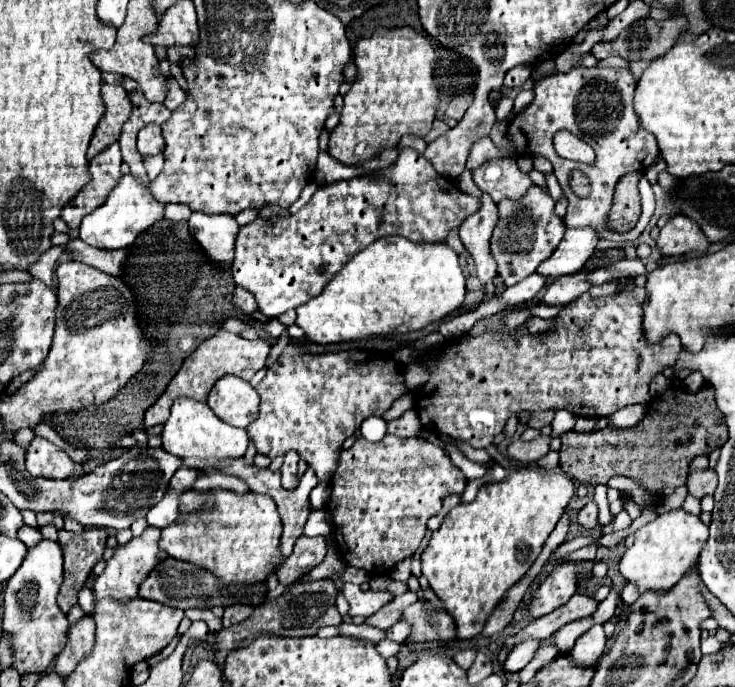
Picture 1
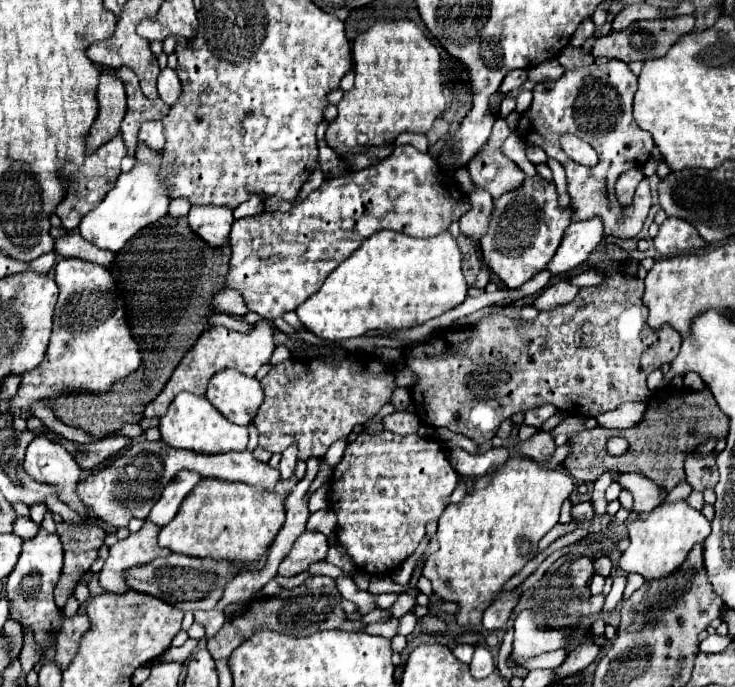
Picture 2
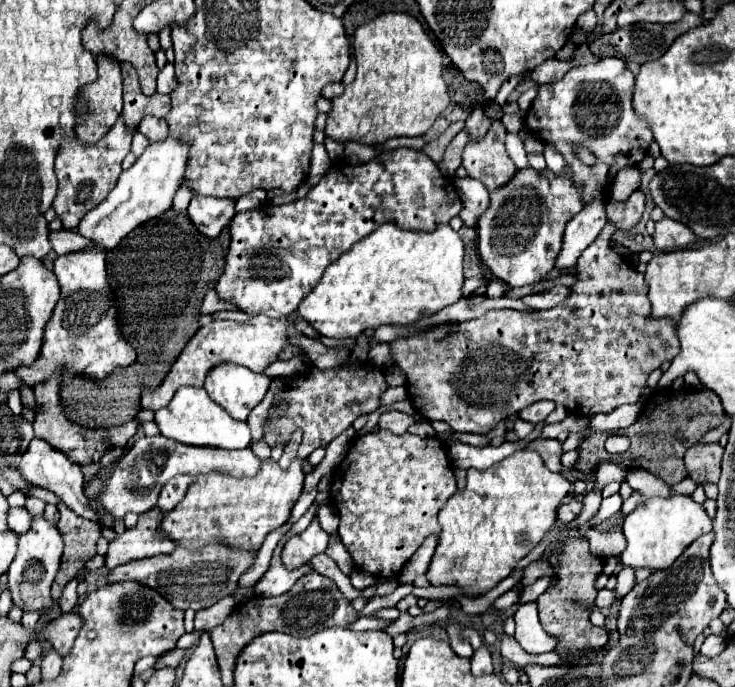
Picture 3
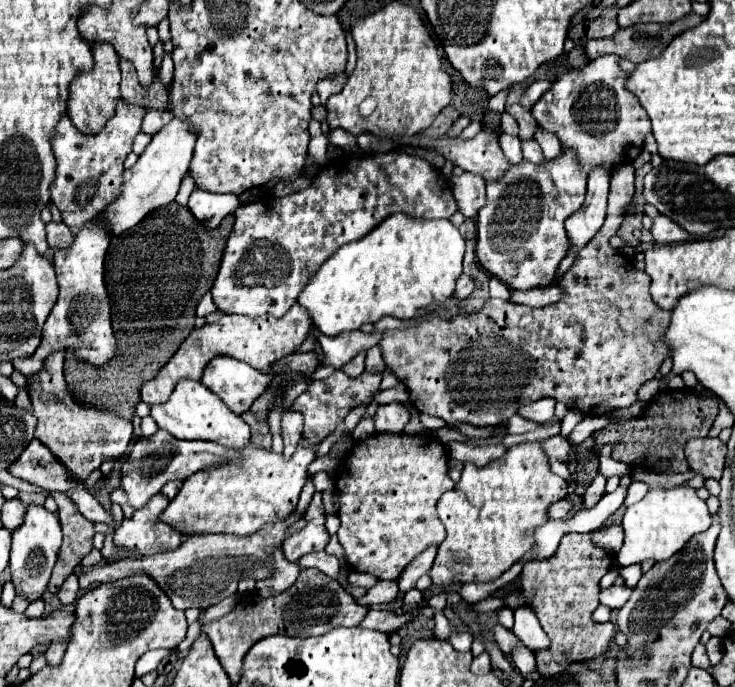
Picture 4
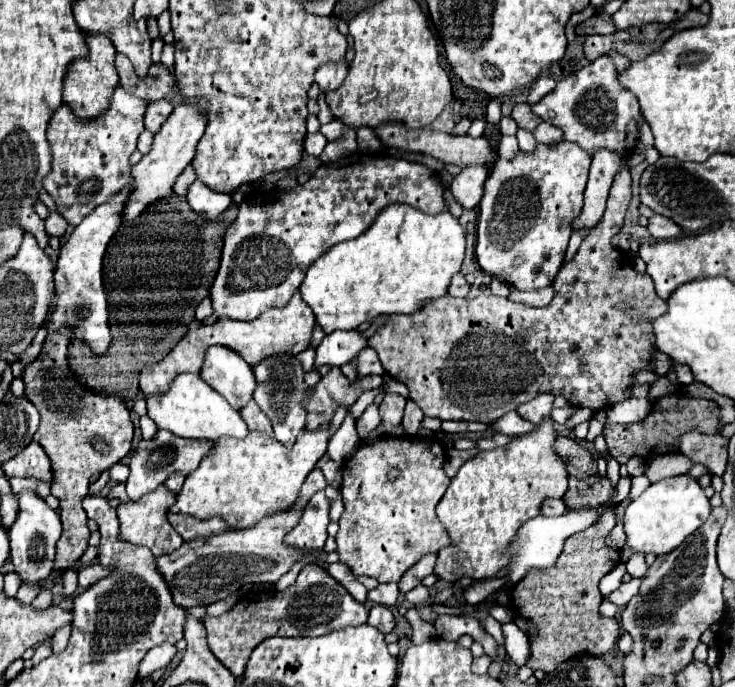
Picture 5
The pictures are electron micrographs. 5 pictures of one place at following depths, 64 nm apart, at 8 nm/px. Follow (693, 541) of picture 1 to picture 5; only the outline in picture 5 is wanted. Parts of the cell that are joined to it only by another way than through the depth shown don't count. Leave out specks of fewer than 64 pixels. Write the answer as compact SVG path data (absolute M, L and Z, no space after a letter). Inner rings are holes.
M688 474L668 476L650 484L640 498L632 500L624 514L624 530L628 542L622 550L622 560L628 560L628 552L642 554L664 554L676 548L686 536L690 536L710 514L710 500L704 494L704 488L698 484L698 478Z

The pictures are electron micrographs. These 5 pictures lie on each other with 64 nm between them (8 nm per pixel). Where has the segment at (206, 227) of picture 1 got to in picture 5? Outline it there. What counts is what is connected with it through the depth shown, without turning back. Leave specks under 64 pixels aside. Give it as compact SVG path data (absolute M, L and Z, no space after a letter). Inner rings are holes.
M194 180L186 192L186 200L196 210L200 216L206 216L206 220L212 220L218 216L218 212L224 212L230 204L232 198L228 194L218 194L200 180Z

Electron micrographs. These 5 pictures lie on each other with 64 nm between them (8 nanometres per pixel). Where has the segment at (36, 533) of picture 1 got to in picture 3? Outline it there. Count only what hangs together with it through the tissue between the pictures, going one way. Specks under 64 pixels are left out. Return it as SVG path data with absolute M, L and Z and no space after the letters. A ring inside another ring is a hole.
M10 508L8 510L8 528L16 534L22 534L30 528L30 512L26 508Z

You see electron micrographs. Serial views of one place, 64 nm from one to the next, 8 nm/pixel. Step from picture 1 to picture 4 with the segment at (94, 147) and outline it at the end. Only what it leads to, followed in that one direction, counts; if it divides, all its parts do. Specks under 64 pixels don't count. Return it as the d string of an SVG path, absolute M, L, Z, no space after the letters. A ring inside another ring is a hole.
M92 44L92 54L94 54L94 66L90 72L80 72L74 76L70 82L70 94L68 94L68 116L72 118L72 124L82 130L84 134L100 132L104 124L108 122L110 114L116 108L116 100L120 98L120 68L116 56L116 50L112 44Z

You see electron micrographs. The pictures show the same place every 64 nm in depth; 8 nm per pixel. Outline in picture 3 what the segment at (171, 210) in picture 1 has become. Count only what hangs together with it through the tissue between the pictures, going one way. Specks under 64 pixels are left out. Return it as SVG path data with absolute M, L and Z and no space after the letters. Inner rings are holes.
M180 186L180 190L176 192L176 196L174 196L174 208L178 208L178 210L186 210L188 208L188 204L190 204L190 198L192 198L194 194L192 194L192 190L190 188L186 188L186 186Z

